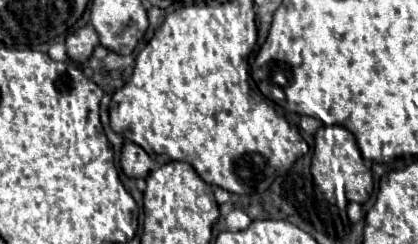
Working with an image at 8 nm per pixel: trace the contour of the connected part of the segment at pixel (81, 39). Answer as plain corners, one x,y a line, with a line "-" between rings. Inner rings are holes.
84,26
78,28
76,32
72,32
66,38
66,50
68,56
78,62
78,64
86,64
94,52
94,48
100,44
96,30
92,30
92,26

